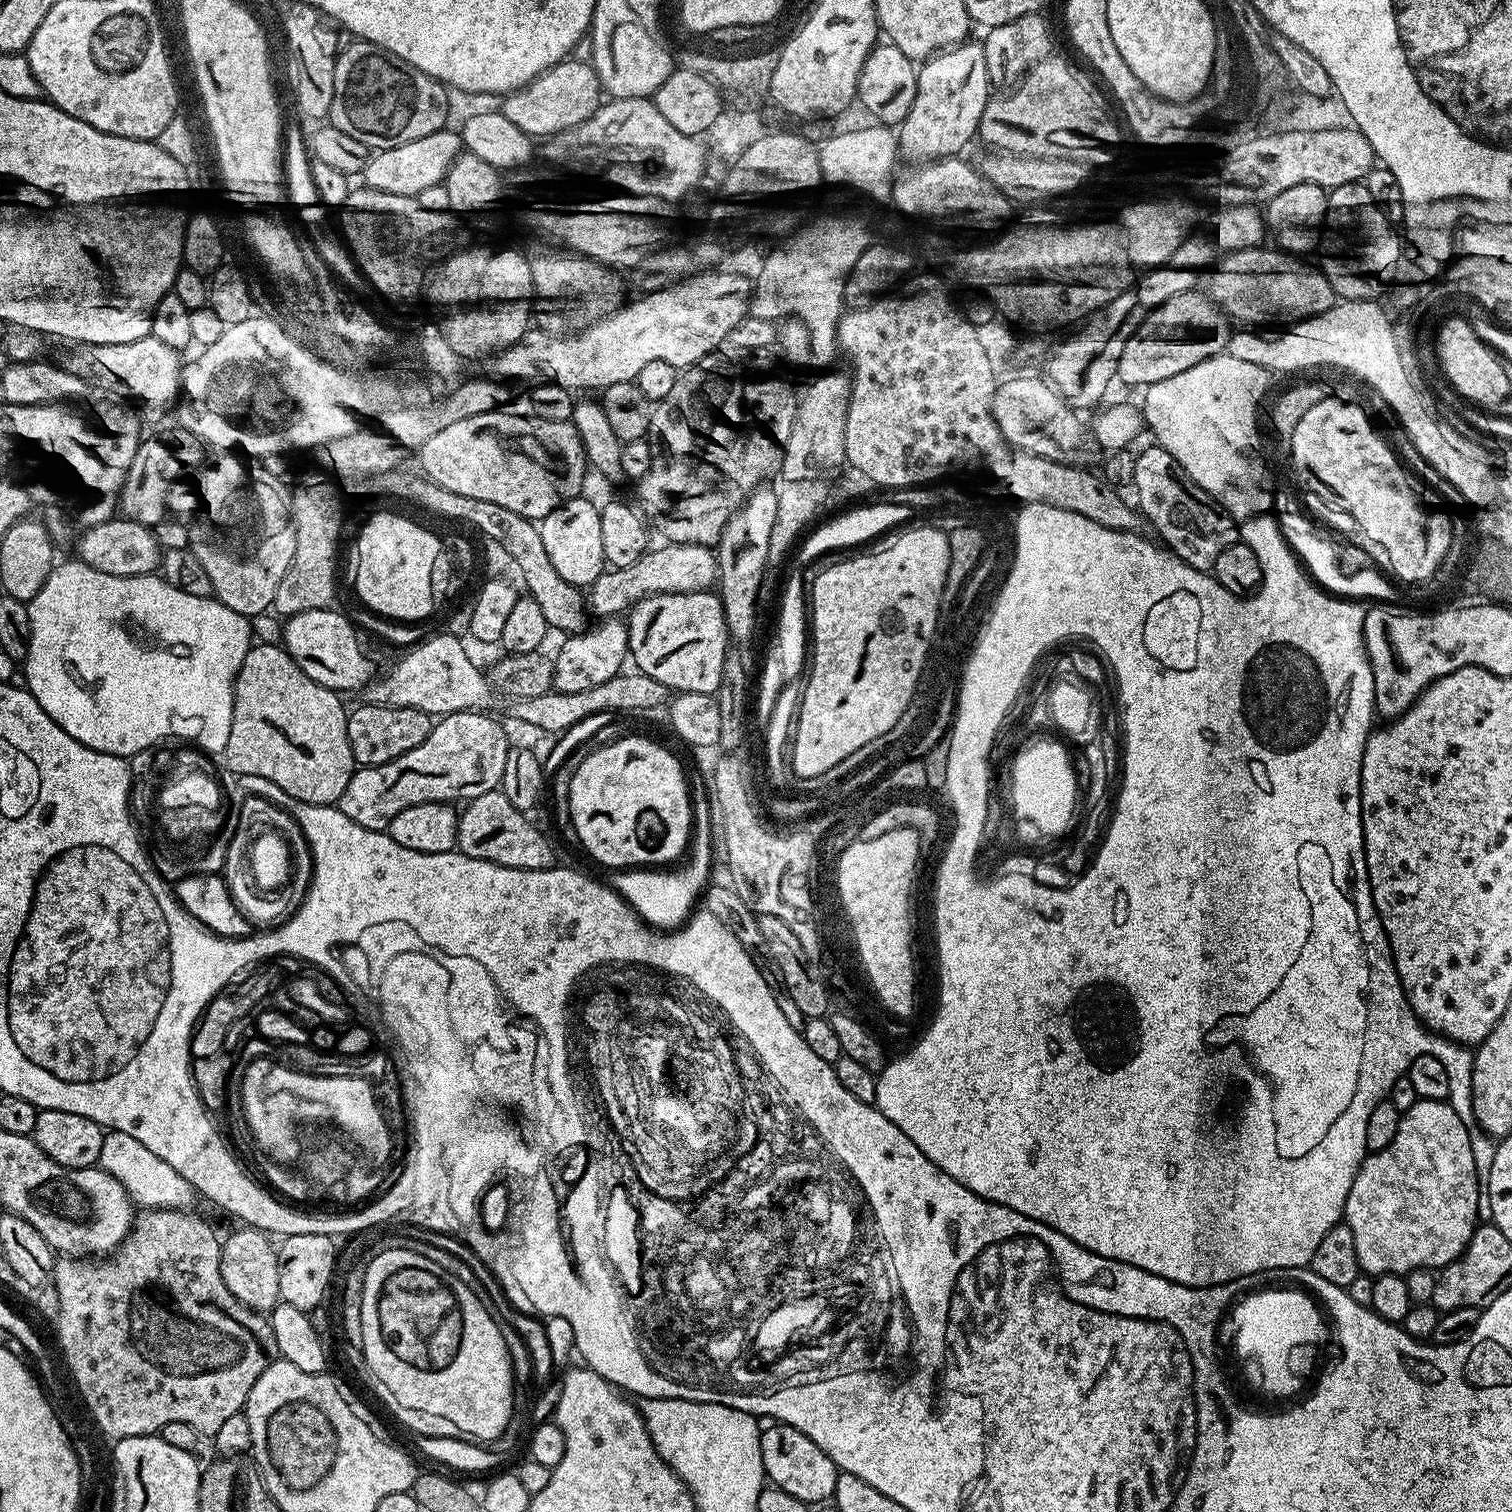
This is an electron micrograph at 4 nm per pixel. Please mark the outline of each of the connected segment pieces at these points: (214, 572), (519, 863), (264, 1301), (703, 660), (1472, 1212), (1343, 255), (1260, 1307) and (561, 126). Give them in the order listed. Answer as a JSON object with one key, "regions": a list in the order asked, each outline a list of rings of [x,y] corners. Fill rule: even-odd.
{"regions":[[[[220,454],[217,456],[220,457],[217,458],[216,464],[210,465],[211,463],[209,463],[207,467],[199,473],[199,475],[201,474],[200,480],[198,479],[200,510],[196,513],[191,523],[188,524],[187,549],[194,554],[194,558],[198,558],[198,562],[202,562],[202,570],[206,570],[206,574],[210,577],[215,599],[220,600],[226,606],[230,606],[230,610],[238,610],[238,614],[242,614],[243,616],[249,618],[262,616],[275,605],[276,595],[278,594],[278,582],[282,582],[282,574],[286,574],[286,570],[290,570],[290,562],[294,558],[296,526],[292,522],[292,493],[289,485],[285,483],[285,481],[274,478],[273,474],[268,473],[266,469],[261,466],[251,468],[251,466],[248,465],[251,463],[249,463],[247,459],[241,458],[239,455]]],[[[502,790],[487,792],[463,805],[456,822],[456,848],[462,855],[507,868],[538,870],[553,867],[552,844],[545,833],[534,830],[523,812],[510,806]],[[464,808],[464,812],[463,812]]],[[[247,1226],[240,1228],[223,1239],[220,1249],[222,1282],[226,1282],[230,1294],[237,1296],[247,1308],[252,1308],[261,1314],[271,1313],[272,1309],[281,1303],[278,1290],[277,1245],[260,1229]]],[[[715,591],[659,592],[657,596],[643,596],[632,605],[626,616],[628,651],[631,663],[636,663],[643,675],[662,682],[673,693],[697,692],[715,694],[720,691],[724,677],[724,657],[729,655],[730,637],[724,617],[724,604]]],[[[1417,1099],[1410,1110],[1401,1115],[1398,1122],[1398,1134],[1394,1134],[1394,1142],[1386,1146],[1381,1152],[1368,1152],[1360,1164],[1358,1174],[1354,1178],[1354,1186],[1350,1186],[1350,1194],[1346,1198],[1346,1206],[1342,1217],[1343,1223],[1350,1226],[1350,1234],[1354,1234],[1354,1250],[1358,1250],[1358,1262],[1361,1273],[1373,1278],[1386,1274],[1407,1274],[1419,1268],[1439,1270],[1457,1260],[1466,1250],[1472,1232],[1478,1227],[1478,1194],[1480,1182],[1476,1178],[1474,1166],[1474,1150],[1472,1149],[1472,1132],[1469,1125],[1462,1122],[1462,1118],[1452,1109],[1451,1103],[1443,1100]]],[[[1361,182],[1331,189],[1326,224],[1332,227],[1332,233],[1322,240],[1322,248],[1324,244],[1328,255],[1322,263],[1322,271],[1337,297],[1345,300],[1379,297],[1379,292],[1393,283],[1392,271],[1400,260],[1400,240],[1396,237],[1397,229],[1382,214],[1374,198],[1370,198],[1368,187]]],[[[1295,1291],[1256,1292],[1235,1305],[1236,1356],[1249,1386],[1264,1396],[1298,1395],[1307,1386],[1324,1344],[1321,1305],[1307,1291]]],[[[569,58],[534,77],[524,88],[508,93],[503,97],[502,111],[510,122],[514,122],[514,126],[518,126],[518,130],[533,138],[547,138],[586,122],[586,118],[593,116],[601,103],[602,89],[596,69],[591,63],[583,64]]]]}

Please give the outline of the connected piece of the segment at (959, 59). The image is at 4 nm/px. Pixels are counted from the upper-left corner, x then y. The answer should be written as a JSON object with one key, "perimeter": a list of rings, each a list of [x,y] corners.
{"perimeter":[[[965,42],[951,48],[945,48],[928,57],[919,65],[916,73],[918,90],[914,94],[914,106],[910,106],[910,114],[898,126],[898,152],[901,157],[912,162],[931,162],[943,160],[945,156],[959,157],[960,152],[973,139],[977,139],[980,130],[982,110],[986,110],[990,99],[990,81],[988,79],[988,63],[983,43]]]}

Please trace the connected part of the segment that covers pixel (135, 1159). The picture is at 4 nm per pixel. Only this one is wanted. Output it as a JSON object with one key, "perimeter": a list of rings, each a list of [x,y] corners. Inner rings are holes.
{"perimeter":[[[115,1130],[105,1131],[104,1141],[102,1142],[102,1154],[98,1161],[99,1167],[103,1168],[106,1174],[118,1178],[122,1186],[127,1190],[129,1196],[141,1209],[149,1208],[179,1208],[188,1210],[193,1207],[192,1196],[194,1189],[170,1162],[162,1162],[154,1150],[142,1146],[138,1138],[130,1134],[122,1134]]]}

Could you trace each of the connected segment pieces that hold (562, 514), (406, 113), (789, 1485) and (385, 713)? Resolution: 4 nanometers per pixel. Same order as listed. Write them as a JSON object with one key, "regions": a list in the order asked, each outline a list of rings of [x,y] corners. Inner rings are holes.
{"regions":[[[[584,499],[565,500],[538,524],[546,554],[550,554],[550,562],[554,562],[554,570],[558,570],[566,582],[577,586],[591,586],[606,568],[602,554],[600,510],[595,503],[592,505]]],[[[353,39],[346,50],[338,53],[335,62],[334,102],[328,111],[331,127],[342,130],[342,134],[350,134],[350,138],[362,142],[368,149],[402,146],[406,142],[414,142],[417,138],[426,138],[426,134],[434,134],[449,123],[449,89],[440,81],[422,74],[422,70],[410,66],[402,58],[379,48],[377,44]]],[[[779,1422],[771,1426],[773,1428],[765,1427],[760,1433],[765,1477],[775,1487],[798,1498],[803,1504],[816,1506],[831,1501],[838,1475],[835,1462],[808,1437],[807,1432],[799,1432],[794,1426]]],[[[363,702],[357,704],[357,708],[353,707],[348,713],[348,737],[350,738],[350,750],[354,754],[357,765],[360,766],[385,764],[410,750],[414,750],[414,746],[426,742],[426,734],[430,734],[434,723],[433,717],[422,710],[391,708],[385,704],[365,704]]]]}

